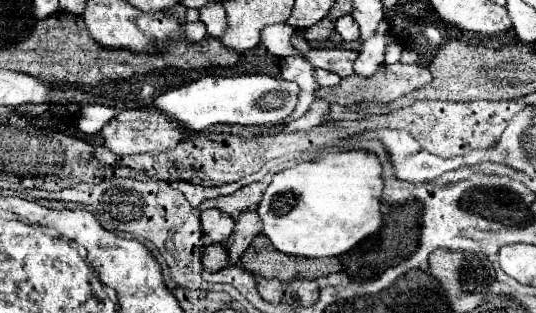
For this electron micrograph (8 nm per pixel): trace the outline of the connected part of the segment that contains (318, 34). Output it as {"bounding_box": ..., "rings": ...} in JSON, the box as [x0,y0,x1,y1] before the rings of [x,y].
{"bounding_box":[304,16,334,40],"rings":[[[326,16],[326,20],[320,20],[318,24],[314,24],[314,28],[308,28],[304,32],[304,38],[306,40],[326,40],[332,30],[334,30],[334,20]]]}

